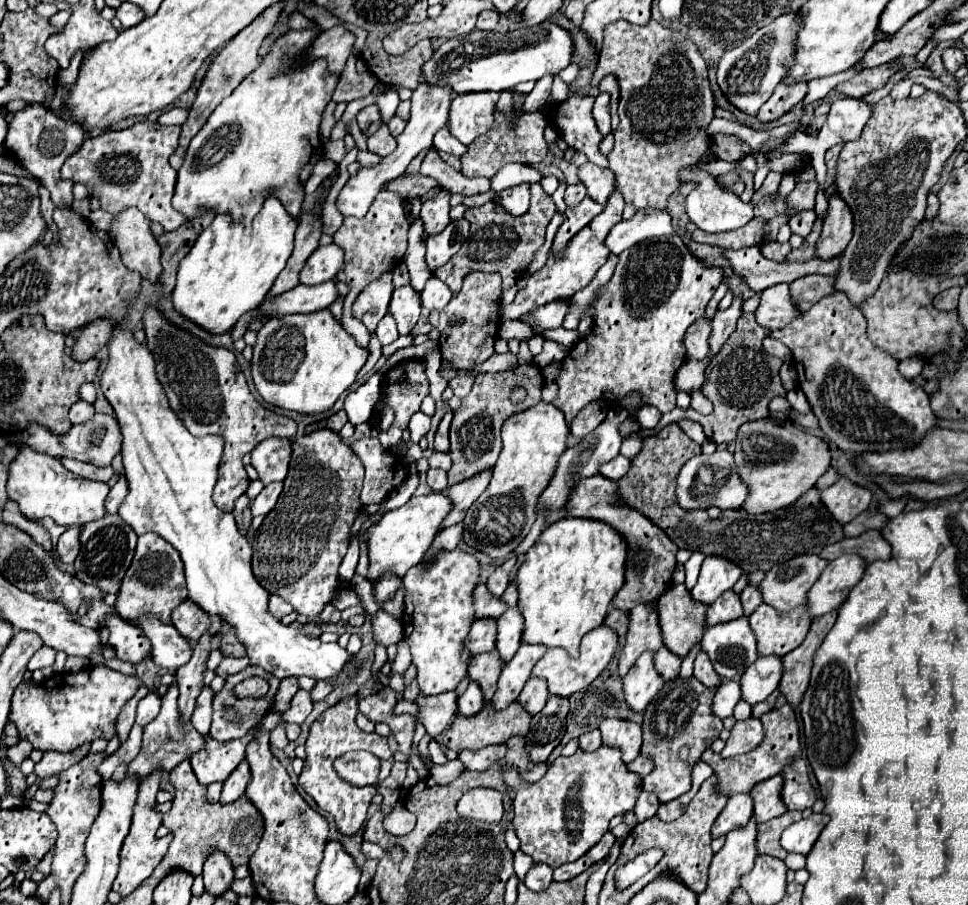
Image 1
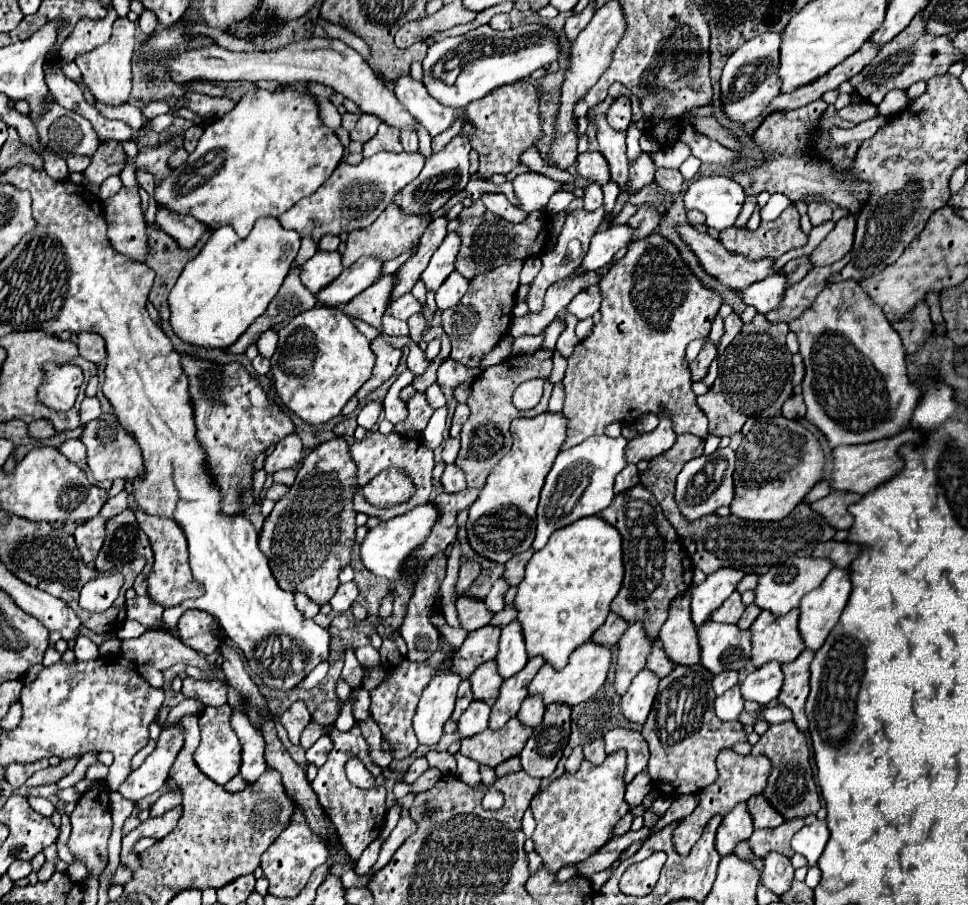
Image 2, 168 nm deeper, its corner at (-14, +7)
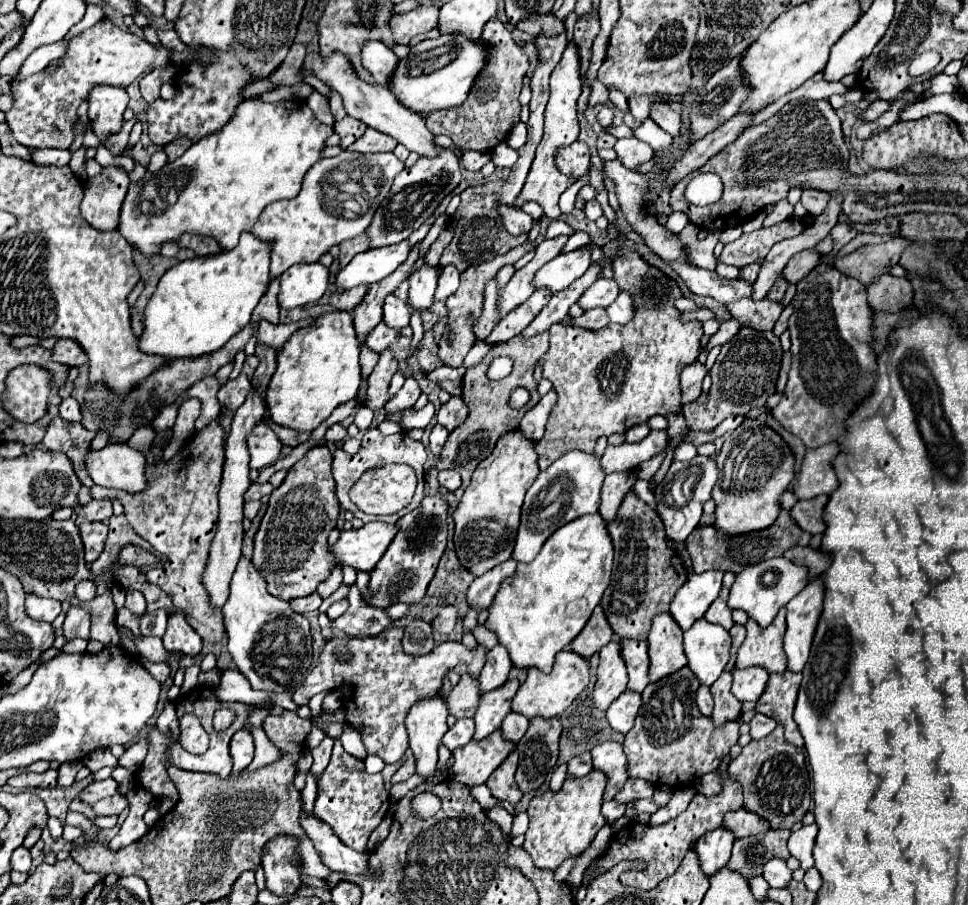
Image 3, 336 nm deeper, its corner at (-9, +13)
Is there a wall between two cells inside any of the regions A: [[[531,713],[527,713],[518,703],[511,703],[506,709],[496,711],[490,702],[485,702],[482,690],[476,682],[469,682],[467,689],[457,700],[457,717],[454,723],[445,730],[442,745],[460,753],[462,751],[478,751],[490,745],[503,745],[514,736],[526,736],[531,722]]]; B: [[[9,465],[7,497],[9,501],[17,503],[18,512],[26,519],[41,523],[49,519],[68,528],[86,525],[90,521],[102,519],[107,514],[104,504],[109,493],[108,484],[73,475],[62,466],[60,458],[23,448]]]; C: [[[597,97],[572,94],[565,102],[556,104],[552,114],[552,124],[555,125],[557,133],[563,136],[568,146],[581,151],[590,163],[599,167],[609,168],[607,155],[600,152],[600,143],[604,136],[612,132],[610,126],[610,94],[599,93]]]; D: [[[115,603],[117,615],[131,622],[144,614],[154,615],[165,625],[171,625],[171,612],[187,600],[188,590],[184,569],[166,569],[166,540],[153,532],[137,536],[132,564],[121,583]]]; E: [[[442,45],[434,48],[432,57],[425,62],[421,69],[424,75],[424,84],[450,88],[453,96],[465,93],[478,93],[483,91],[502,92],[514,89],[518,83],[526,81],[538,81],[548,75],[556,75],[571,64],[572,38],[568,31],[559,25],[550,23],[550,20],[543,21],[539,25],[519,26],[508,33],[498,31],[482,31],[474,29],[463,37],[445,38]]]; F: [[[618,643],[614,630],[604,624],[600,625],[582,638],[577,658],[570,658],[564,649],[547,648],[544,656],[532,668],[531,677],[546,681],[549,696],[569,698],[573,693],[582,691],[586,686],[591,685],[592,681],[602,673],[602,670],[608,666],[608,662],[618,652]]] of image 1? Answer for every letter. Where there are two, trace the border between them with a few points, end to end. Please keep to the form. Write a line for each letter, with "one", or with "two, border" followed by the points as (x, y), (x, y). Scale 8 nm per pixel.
A: two, border (485, 702), (483, 707), (472, 716), (457, 715)
B: one
C: two, border (595, 97), (592, 104), (592, 116), (597, 130), (603, 136)
D: one
E: one
F: one

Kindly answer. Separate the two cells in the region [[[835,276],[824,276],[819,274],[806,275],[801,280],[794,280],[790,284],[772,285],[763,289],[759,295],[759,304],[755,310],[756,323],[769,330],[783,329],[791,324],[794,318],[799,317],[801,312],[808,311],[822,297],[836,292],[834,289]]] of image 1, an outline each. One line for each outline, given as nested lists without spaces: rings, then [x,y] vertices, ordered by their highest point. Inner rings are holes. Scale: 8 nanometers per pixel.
[[[806,275],[789,284],[790,299],[799,312],[808,311],[811,305],[822,300],[822,297],[836,292],[834,283],[835,276]]]
[[[789,284],[772,285],[763,289],[755,310],[756,323],[769,330],[783,329],[791,324],[801,312],[790,299]]]

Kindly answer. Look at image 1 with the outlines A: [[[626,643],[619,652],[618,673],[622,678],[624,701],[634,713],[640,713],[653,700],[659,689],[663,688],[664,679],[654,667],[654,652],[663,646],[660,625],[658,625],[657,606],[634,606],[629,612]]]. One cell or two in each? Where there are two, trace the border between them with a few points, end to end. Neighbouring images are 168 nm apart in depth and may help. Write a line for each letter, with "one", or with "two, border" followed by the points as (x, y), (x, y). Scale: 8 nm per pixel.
A: two, border (653, 652), (647, 649), (633, 663), (623, 678)

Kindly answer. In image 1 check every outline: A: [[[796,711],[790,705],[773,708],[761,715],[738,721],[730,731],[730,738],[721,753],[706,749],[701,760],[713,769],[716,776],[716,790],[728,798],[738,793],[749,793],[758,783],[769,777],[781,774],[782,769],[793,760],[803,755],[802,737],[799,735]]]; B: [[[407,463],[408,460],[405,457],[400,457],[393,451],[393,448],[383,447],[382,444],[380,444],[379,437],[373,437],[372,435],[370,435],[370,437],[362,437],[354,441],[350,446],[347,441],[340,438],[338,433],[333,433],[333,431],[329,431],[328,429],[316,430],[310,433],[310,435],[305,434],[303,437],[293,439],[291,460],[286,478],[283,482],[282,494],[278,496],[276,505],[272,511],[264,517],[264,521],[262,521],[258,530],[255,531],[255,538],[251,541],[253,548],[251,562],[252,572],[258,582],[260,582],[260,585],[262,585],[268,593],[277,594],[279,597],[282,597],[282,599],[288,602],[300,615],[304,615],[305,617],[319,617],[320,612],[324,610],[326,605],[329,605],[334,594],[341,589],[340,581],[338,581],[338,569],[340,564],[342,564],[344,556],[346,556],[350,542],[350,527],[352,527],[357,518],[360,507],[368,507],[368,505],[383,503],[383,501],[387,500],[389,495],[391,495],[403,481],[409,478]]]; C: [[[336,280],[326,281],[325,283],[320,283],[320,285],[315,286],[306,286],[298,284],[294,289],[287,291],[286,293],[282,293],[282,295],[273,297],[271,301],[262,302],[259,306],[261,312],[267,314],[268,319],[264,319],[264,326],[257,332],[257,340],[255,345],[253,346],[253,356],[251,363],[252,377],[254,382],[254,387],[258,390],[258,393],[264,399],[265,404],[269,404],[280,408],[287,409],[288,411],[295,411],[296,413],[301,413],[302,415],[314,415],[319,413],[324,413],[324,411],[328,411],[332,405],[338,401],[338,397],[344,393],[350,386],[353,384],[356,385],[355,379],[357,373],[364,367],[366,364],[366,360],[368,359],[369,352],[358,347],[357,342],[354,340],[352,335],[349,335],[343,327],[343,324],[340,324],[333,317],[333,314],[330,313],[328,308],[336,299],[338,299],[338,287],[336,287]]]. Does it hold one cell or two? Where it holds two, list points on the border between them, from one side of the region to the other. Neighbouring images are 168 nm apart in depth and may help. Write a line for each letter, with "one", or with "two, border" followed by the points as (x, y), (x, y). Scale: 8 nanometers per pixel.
A: two, border (761, 718), (764, 736), (759, 744), (735, 756), (723, 757), (718, 754)
B: two, border (350, 446), (349, 448), (360, 461), (364, 472), (358, 498), (361, 506)
C: two, border (327, 309), (287, 313), (270, 317)

